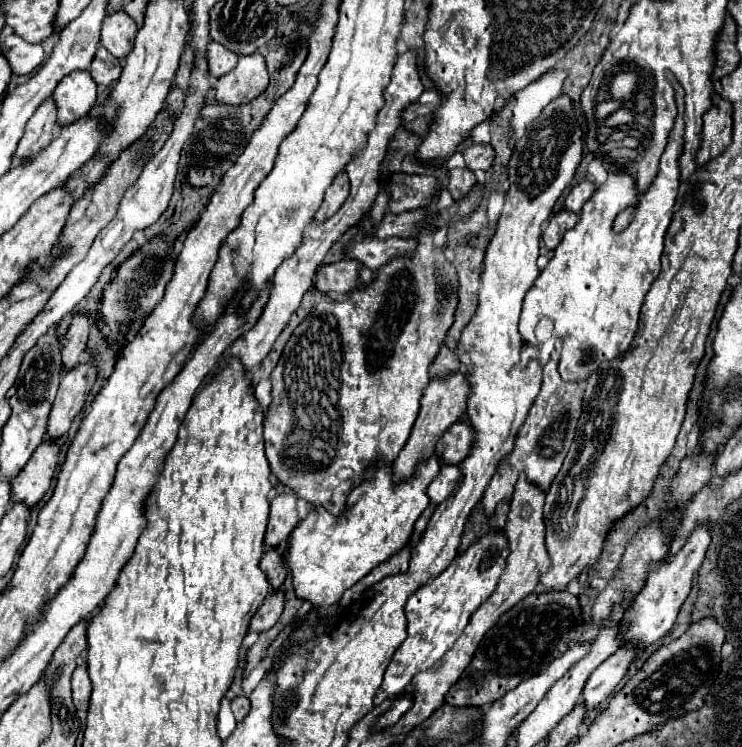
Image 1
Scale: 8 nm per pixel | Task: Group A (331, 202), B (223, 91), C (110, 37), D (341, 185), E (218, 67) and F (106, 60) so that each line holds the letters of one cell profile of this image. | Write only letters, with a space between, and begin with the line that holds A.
A D
B
C
E
F

